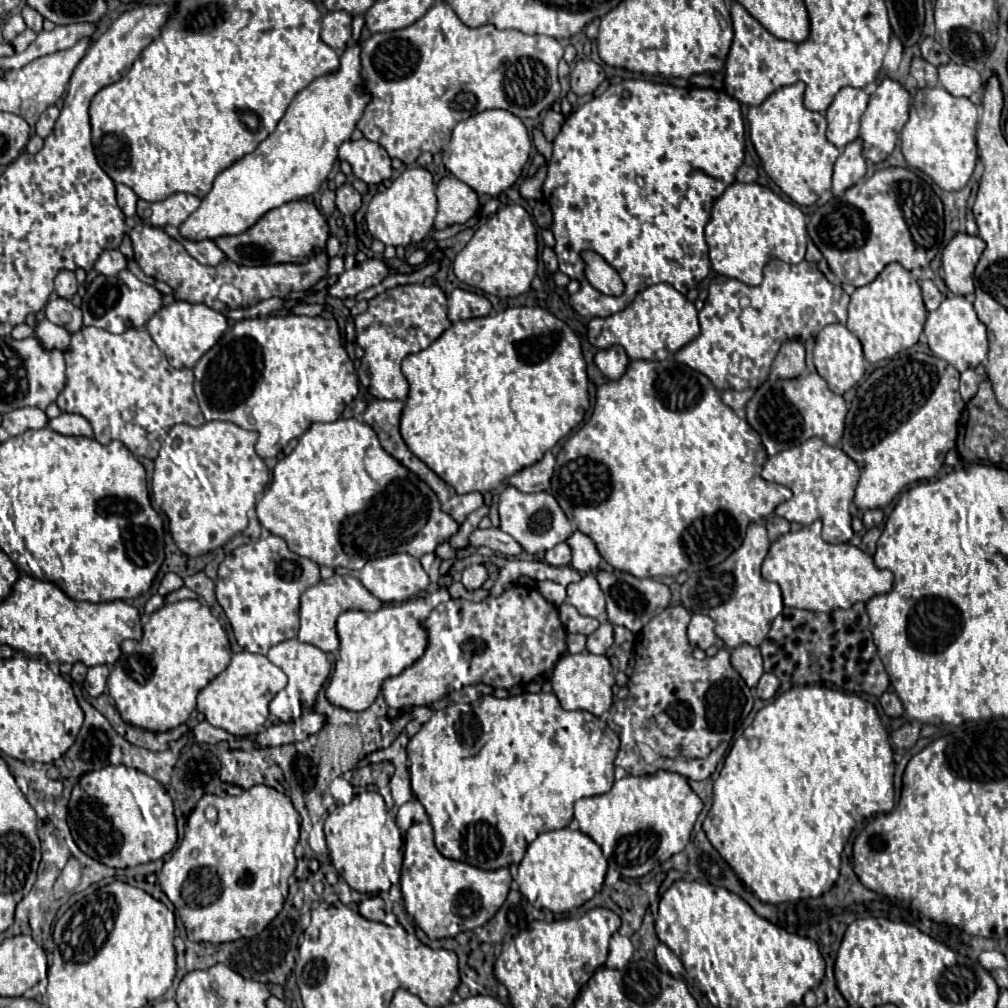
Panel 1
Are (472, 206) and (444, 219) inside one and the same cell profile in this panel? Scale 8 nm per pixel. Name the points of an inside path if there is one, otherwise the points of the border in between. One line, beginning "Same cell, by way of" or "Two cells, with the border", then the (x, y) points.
Same cell, by way of (454, 217)

